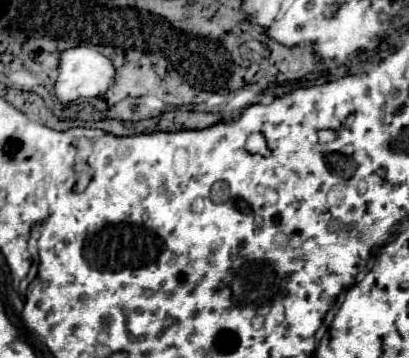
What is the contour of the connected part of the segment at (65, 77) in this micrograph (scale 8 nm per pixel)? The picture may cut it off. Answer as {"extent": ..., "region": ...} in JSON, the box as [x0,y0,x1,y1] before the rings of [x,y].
{"extent":[57,43,115,103],"region":[[[81,43],[61,53],[57,97],[61,103],[71,103],[77,97],[99,97],[113,83],[113,73],[115,69],[107,57]]]}

